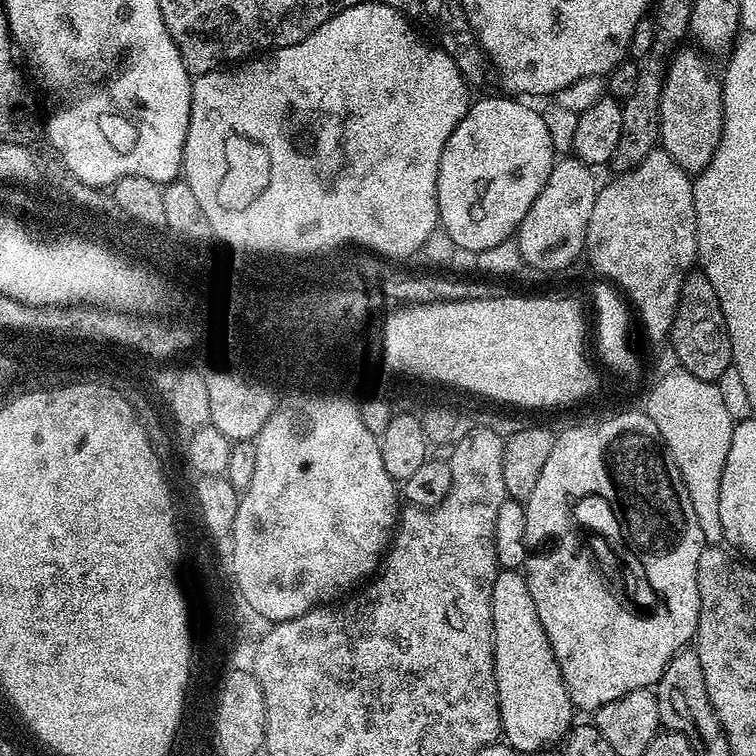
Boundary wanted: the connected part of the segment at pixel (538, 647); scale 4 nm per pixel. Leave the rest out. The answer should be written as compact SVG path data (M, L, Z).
M500 570L494 578L492 595L492 653L496 667L496 685L500 703L500 730L503 739L517 754L540 752L551 744L559 745L574 723L572 699L562 682L562 670L554 658L550 638L542 630L538 610L534 610L534 598L530 598L528 577L520 570Z

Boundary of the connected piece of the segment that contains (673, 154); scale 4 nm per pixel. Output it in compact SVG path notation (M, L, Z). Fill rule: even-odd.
M695 47L683 48L667 61L664 69L658 144L662 151L670 154L670 158L683 172L699 174L707 166L717 142L720 141L720 128L724 124L722 80L717 73L716 76L712 73L711 66L704 61L706 56L703 51Z

